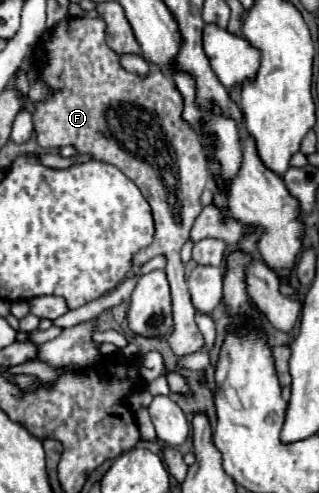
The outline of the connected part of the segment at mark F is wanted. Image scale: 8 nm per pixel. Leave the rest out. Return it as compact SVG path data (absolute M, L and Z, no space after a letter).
M68 18L50 28L48 40L40 42L36 46L34 66L40 76L50 88L52 96L44 102L34 102L34 132L38 138L38 144L42 148L62 148L62 146L74 146L80 154L90 154L94 160L108 162L112 166L118 166L120 172L124 172L142 192L142 196L148 200L156 234L154 242L138 252L134 256L134 266L140 266L154 256L166 256L166 276L172 290L172 312L174 312L174 332L168 336L170 348L178 356L194 354L204 348L204 338L194 322L194 306L190 300L186 276L184 276L184 264L180 260L180 248L188 240L188 234L192 230L192 224L196 216L200 214L200 194L206 188L210 180L208 172L208 158L200 144L200 138L192 132L192 128L180 118L182 112L182 96L174 86L174 80L164 76L156 66L150 70L146 78L140 78L138 74L130 74L122 68L120 58L116 52L112 52L106 44L106 24L100 18Z

